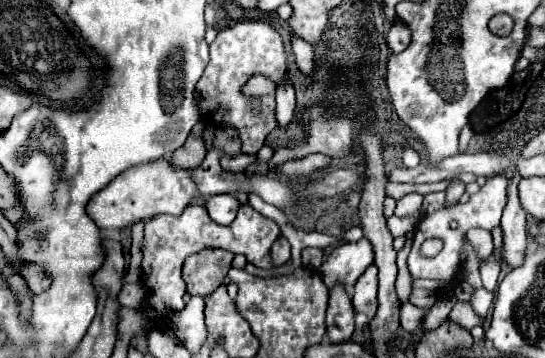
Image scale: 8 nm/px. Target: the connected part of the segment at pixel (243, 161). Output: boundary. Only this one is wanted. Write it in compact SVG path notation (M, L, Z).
M237 156L237 158L223 158L223 168L225 170L243 170L243 168L249 168L251 164L257 162L257 156Z

